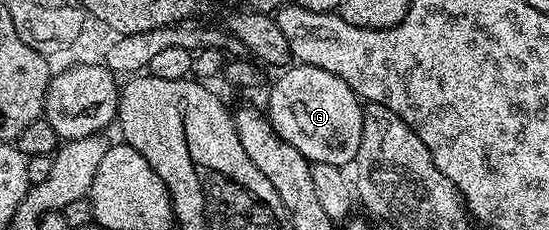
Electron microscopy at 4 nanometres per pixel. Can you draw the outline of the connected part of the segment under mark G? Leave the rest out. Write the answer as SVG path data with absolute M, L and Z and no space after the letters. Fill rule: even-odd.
M297 63L295 67L281 71L277 75L281 76L273 82L272 89L268 92L266 115L272 121L273 130L283 140L290 142L290 146L294 146L294 150L298 150L312 164L329 163L330 166L336 167L351 165L358 154L358 146L362 146L364 104L356 91L346 86L342 78L330 74L330 70L301 63Z

